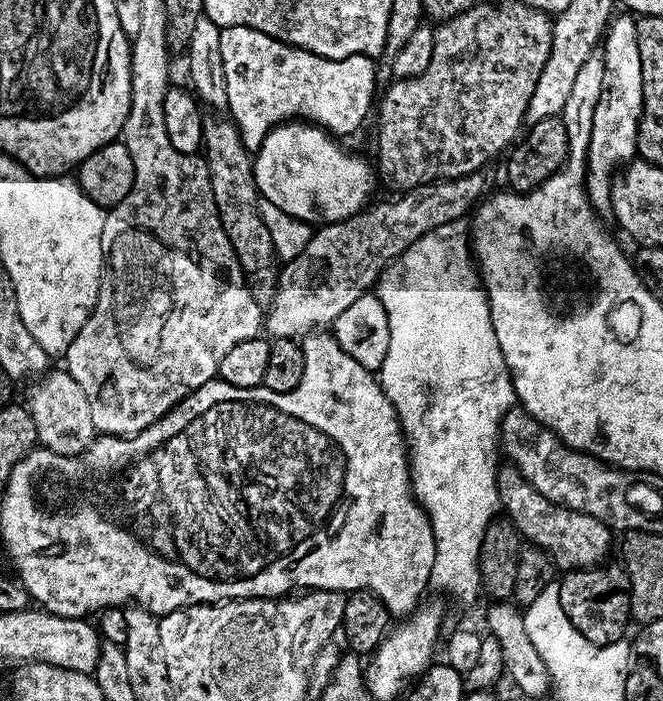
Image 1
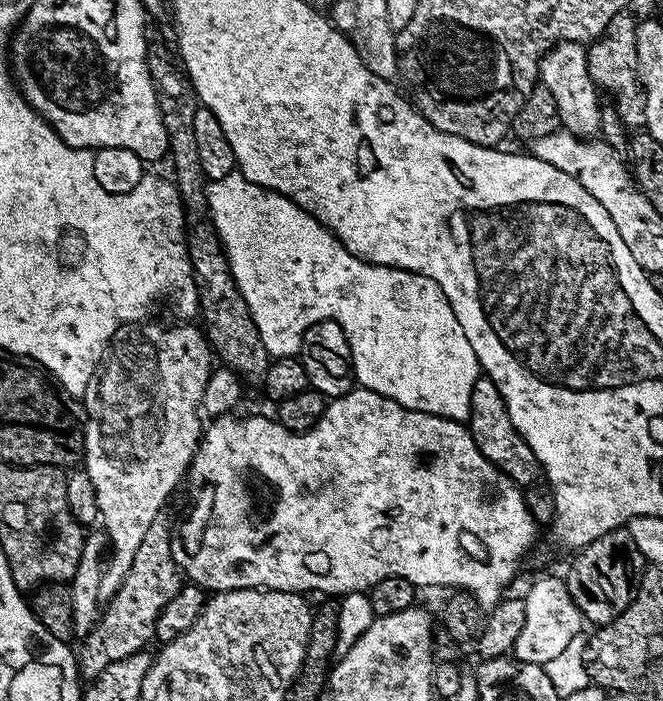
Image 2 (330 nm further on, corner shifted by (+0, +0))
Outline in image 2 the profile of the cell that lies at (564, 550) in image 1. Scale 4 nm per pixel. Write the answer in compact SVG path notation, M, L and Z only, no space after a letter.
M481 375L474 382L474 390L470 398L470 414L466 421L468 432L474 438L478 450L495 466L499 472L506 474L517 486L535 484L541 479L542 469L538 458L534 458L534 450L526 446L522 434L514 430L514 422L510 422L510 414L506 410L506 402L502 394L498 394L498 386L486 375Z

